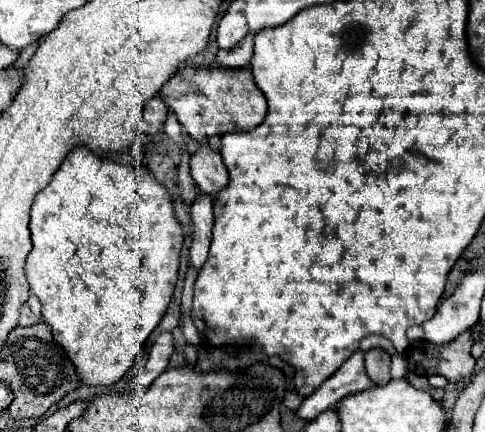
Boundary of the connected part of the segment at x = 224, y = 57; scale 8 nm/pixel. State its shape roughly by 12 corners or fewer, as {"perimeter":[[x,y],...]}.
{"perimeter":[[254,35],[230,51],[216,53],[216,67],[246,67]]}

